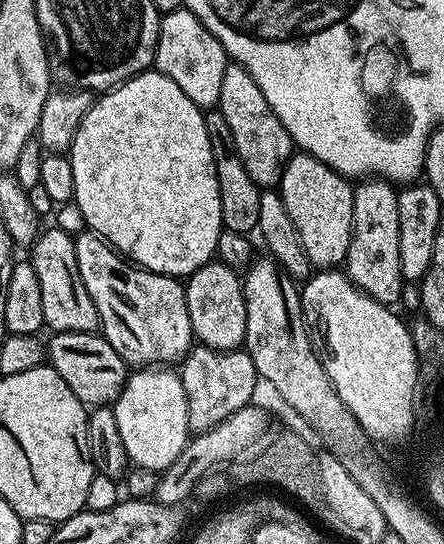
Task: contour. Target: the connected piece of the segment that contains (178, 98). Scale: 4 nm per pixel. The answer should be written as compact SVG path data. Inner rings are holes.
M145 71L107 90L103 95L97 96L92 102L86 119L82 119L74 135L74 143L70 150L70 160L74 167L74 202L81 209L85 226L91 232L103 237L117 253L126 255L129 262L135 263L141 269L149 269L151 273L164 273L167 277L186 279L194 271L198 271L198 267L202 267L216 257L216 244L224 229L224 220L222 219L222 199L218 191L214 151L210 147L210 135L206 135L204 114L205 110L195 105L182 92L182 87L174 83L174 79L155 71Z

